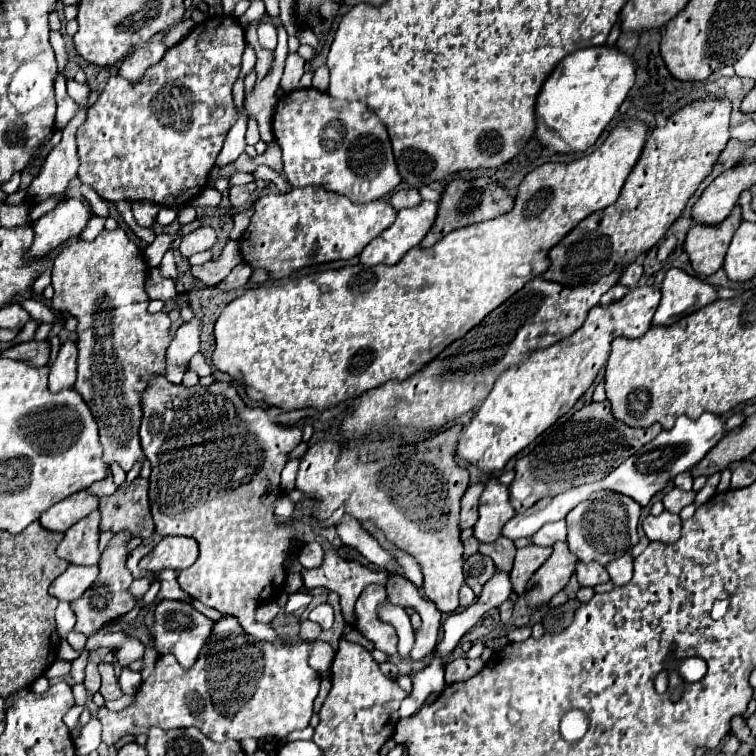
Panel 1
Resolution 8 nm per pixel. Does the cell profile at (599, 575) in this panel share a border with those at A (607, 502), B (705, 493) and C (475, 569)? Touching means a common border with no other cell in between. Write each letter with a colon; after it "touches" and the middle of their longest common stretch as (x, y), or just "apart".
A: touches (593, 560)
B: apart
C: apart

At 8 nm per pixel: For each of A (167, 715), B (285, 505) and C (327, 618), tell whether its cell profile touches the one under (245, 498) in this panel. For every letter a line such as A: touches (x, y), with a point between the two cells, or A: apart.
A: touches (269, 642)
B: touches (274, 511)
C: apart

